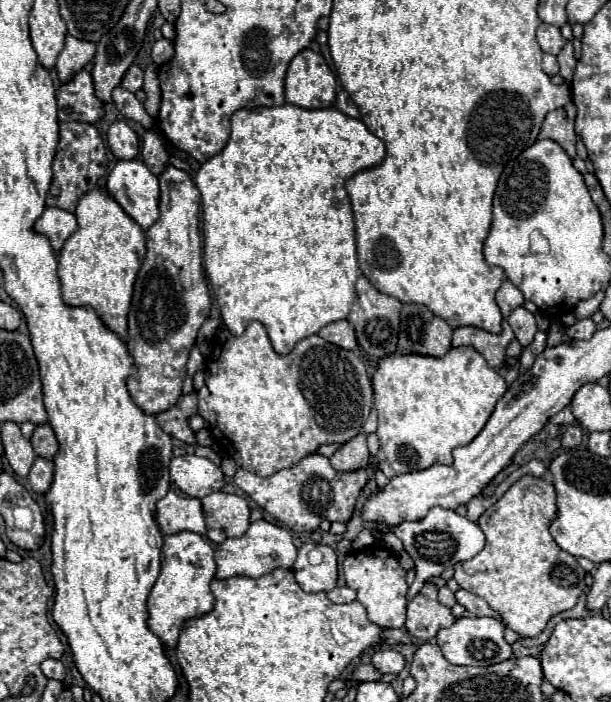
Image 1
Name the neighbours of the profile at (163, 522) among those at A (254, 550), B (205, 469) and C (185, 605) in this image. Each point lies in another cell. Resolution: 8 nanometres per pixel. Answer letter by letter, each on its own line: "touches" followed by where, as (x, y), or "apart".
A: apart
B: touches (176, 489)
C: touches (185, 530)

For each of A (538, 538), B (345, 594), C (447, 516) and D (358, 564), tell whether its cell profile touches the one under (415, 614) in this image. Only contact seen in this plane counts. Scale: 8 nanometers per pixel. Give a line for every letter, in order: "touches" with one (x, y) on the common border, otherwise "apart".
A: apart
B: apart
C: touches (417, 593)
D: touches (406, 614)

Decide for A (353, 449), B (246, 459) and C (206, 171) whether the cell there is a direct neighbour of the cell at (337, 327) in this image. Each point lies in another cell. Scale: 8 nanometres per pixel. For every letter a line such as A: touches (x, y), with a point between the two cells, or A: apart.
A: apart
B: touches (334, 344)
C: touches (331, 322)

